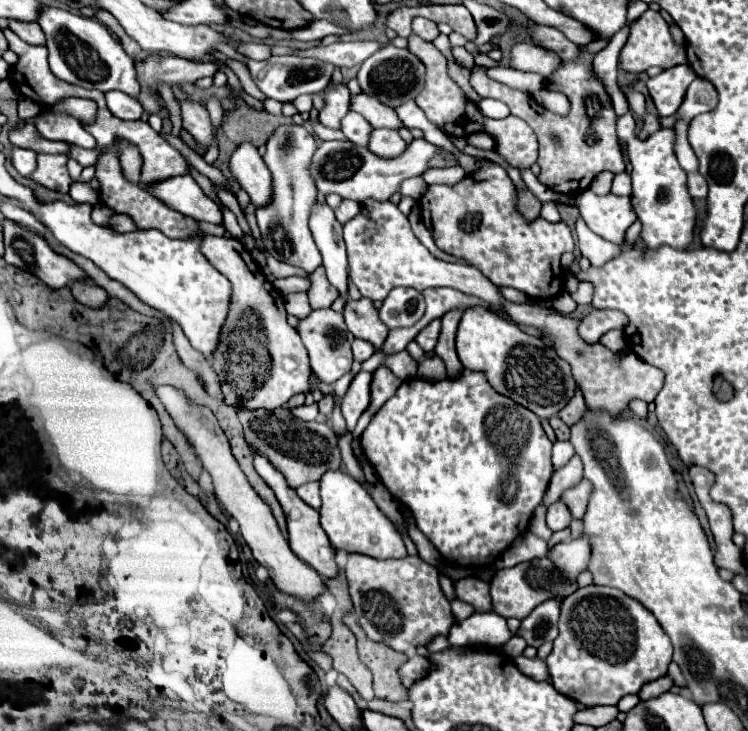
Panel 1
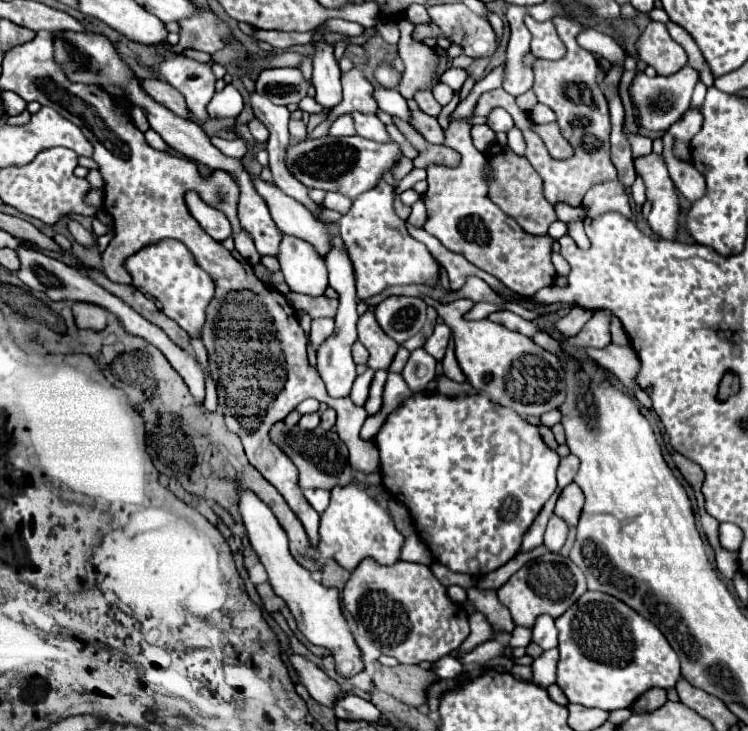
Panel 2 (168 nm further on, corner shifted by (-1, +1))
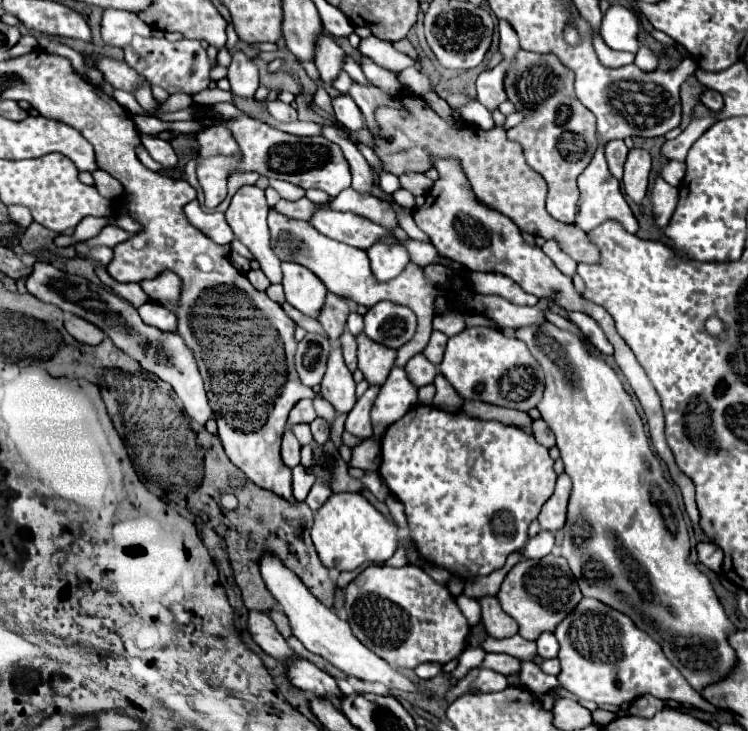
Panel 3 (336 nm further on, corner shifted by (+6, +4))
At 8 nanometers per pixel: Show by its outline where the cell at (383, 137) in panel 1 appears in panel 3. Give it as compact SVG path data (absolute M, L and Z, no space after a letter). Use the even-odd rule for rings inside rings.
M349 96L333 98L333 110L335 110L337 120L345 128L349 128L349 130L361 130L361 128L365 128L365 116L363 116L359 106Z

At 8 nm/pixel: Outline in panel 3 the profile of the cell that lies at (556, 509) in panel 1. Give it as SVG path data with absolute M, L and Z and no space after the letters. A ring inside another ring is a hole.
M541 530L535 538L529 538L529 542L525 544L525 552L523 556L525 558L533 558L533 560L539 560L543 556L547 556L555 546L555 536L547 530Z

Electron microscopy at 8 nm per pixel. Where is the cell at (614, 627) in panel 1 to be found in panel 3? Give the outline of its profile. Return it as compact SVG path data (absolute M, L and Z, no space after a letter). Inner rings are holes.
M583 598L575 610L559 622L555 636L561 646L557 656L561 672L557 680L565 690L577 696L577 700L595 702L597 706L625 706L637 696L653 694L661 700L677 700L705 712L715 712L715 708L683 680L681 672L663 656L663 650L647 632L639 630L629 616L595 598Z

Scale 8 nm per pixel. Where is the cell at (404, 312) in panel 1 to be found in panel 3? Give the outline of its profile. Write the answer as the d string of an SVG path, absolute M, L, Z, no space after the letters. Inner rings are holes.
M379 302L365 314L365 334L389 348L399 348L415 336L417 316L411 308L395 302Z

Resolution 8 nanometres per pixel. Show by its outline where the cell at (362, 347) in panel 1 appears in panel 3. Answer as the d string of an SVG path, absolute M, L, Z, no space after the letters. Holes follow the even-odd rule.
M345 330L343 336L341 336L341 348L343 348L345 364L353 372L357 368L357 342L355 342L355 336L349 330Z

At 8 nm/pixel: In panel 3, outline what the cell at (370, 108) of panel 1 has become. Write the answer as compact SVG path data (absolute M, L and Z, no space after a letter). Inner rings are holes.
M323 34L323 38L317 40L317 58L315 58L315 66L321 74L321 80L327 86L333 86L333 82L337 80L337 76L343 72L343 64L345 64L347 54L333 42L331 36Z

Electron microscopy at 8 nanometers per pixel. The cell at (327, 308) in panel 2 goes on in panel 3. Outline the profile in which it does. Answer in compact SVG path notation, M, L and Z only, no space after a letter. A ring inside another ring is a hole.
M327 292L325 304L319 310L319 314L317 314L317 322L327 332L331 344L335 344L339 340L339 336L343 334L343 328L345 328L349 312L351 312L351 308L349 308L349 304L343 298Z

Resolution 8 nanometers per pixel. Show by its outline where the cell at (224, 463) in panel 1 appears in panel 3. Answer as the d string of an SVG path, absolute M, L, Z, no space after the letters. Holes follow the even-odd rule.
M263 552L261 560L259 560L259 568L261 568L261 576L263 582L267 586L267 590L273 594L273 598L279 602L281 610L285 612L285 616L289 618L291 630L293 634L303 642L303 646L313 652L323 656L325 660L329 660L335 668L343 670L347 676L355 676L361 680L369 680L369 682L381 682L387 688L397 688L403 692L411 692L415 690L413 682L409 678L405 678L403 674L399 674L395 668L391 668L383 658L379 658L377 654L373 654L369 648L365 648L351 632L349 622L341 620L331 608L327 608L323 602L319 602L307 586L301 584L301 578L289 570L283 562L279 562L279 556L273 556L271 552Z

